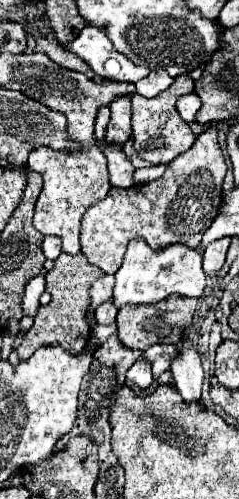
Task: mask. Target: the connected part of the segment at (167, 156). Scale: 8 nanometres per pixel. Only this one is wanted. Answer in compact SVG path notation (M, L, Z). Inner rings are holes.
M186 72L174 78L172 86L166 92L158 94L156 98L144 98L140 94L132 96L132 134L134 134L134 148L140 158L148 160L150 164L168 164L194 144L196 138L190 126L180 118L176 110L178 98L190 94L192 90L194 90L194 80Z

